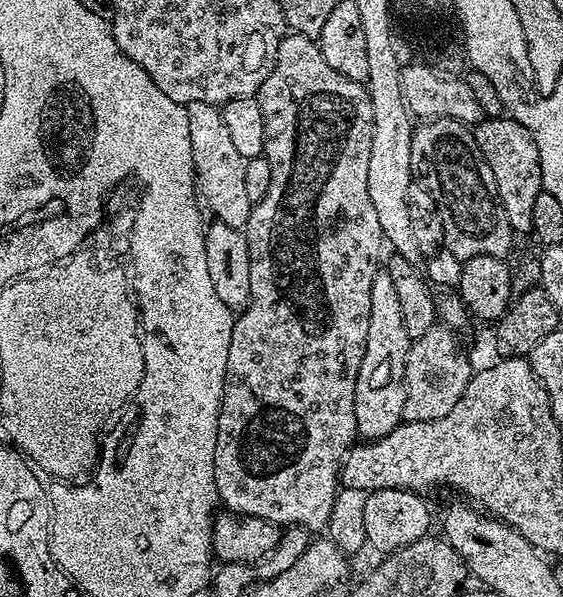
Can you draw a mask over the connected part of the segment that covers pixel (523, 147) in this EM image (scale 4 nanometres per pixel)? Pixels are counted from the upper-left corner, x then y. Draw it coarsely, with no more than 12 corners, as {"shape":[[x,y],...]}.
{"shape":[[483,117],[474,139],[515,235],[543,193],[538,139],[512,117]]}

